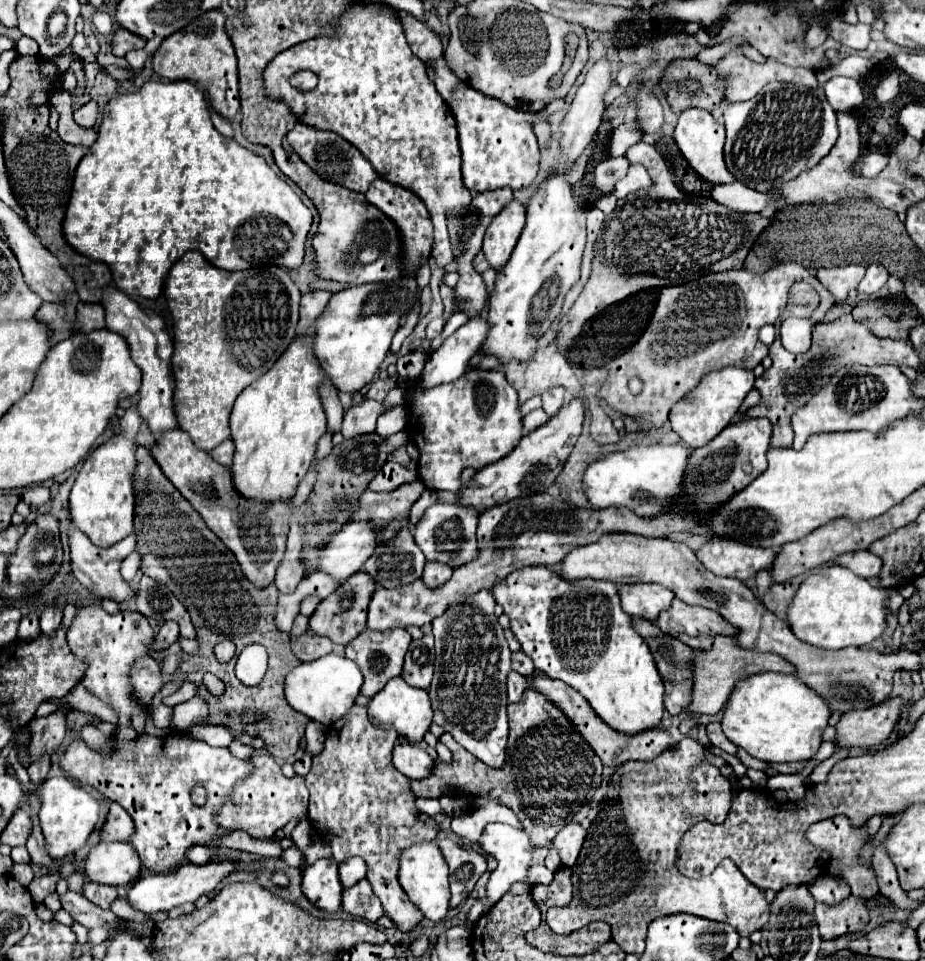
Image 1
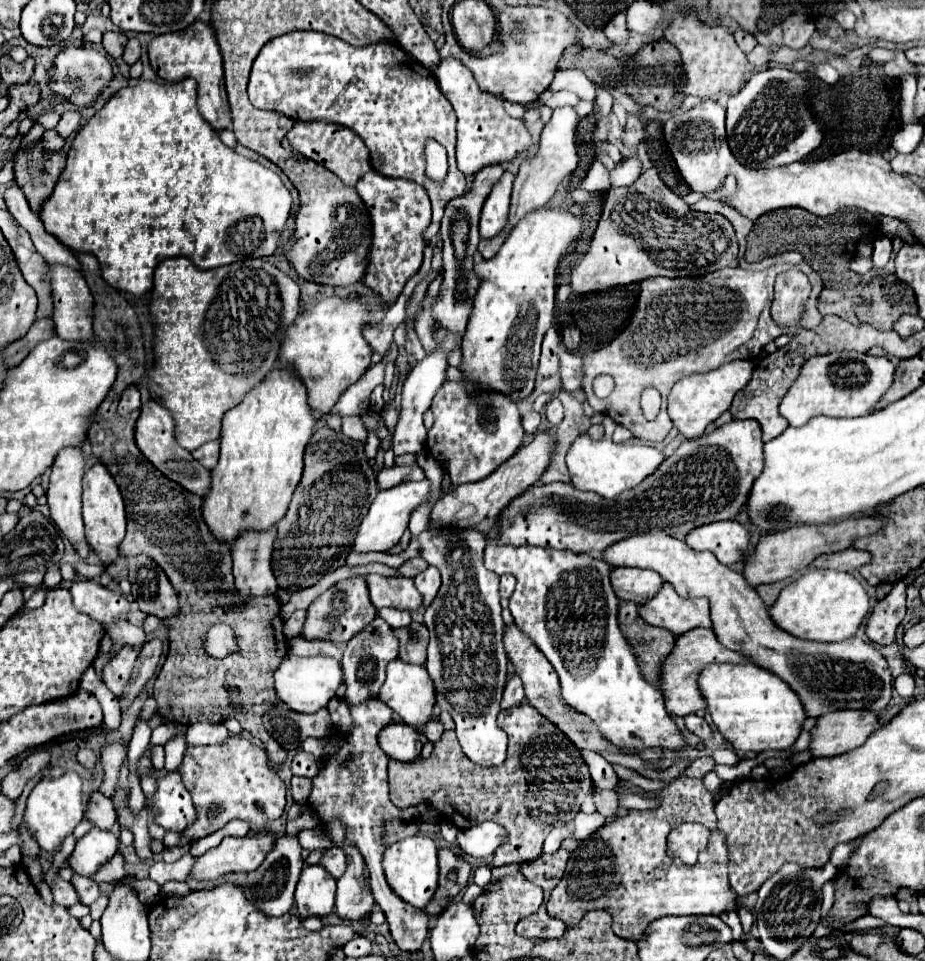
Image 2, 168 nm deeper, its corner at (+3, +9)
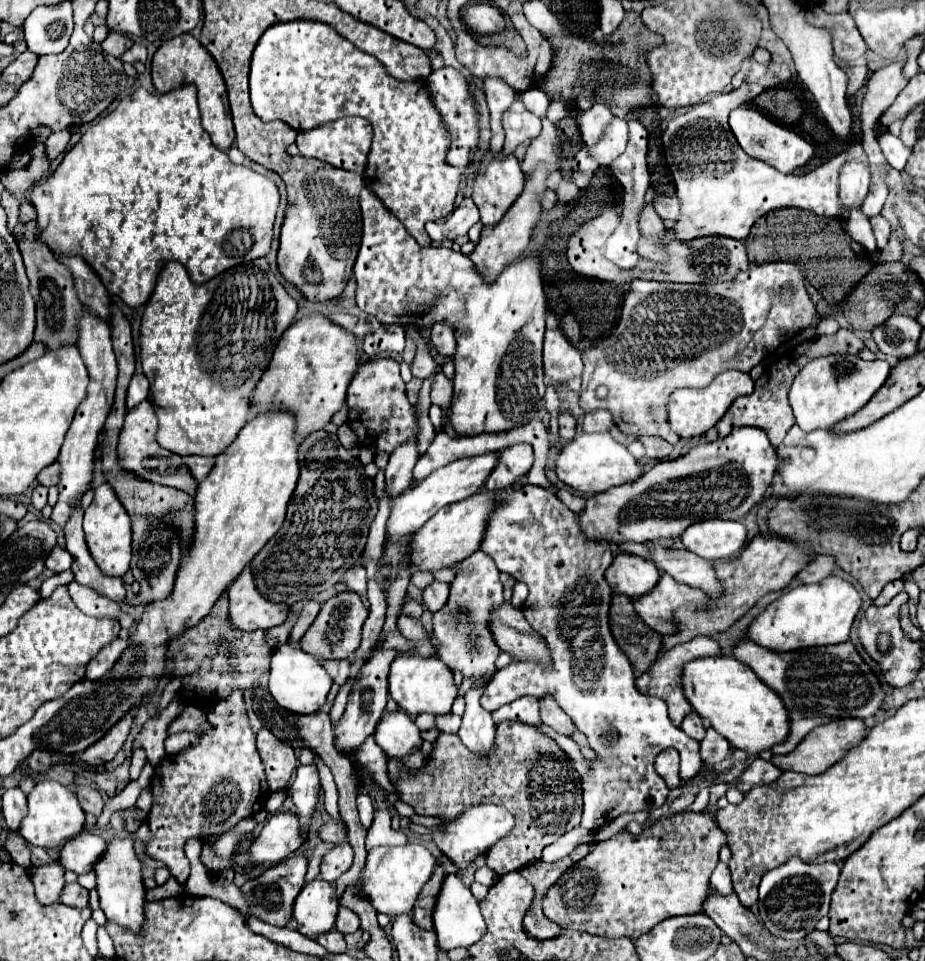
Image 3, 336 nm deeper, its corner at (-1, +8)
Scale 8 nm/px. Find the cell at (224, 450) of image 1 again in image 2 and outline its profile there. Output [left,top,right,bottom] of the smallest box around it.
[193,440,219,470]

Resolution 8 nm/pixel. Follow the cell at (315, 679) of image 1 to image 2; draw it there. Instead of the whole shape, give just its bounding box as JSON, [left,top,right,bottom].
[275,656,343,714]

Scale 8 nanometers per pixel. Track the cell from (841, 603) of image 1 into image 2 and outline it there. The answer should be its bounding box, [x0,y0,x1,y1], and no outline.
[769,570,869,642]

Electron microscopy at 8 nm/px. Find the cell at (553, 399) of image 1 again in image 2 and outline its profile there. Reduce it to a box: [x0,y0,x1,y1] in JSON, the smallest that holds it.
[545,396,563,424]

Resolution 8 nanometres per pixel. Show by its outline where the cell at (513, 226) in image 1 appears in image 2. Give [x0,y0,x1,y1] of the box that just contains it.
[479,172,515,238]

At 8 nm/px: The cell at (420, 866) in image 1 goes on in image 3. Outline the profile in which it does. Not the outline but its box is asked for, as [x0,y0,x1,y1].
[355,843,437,917]

